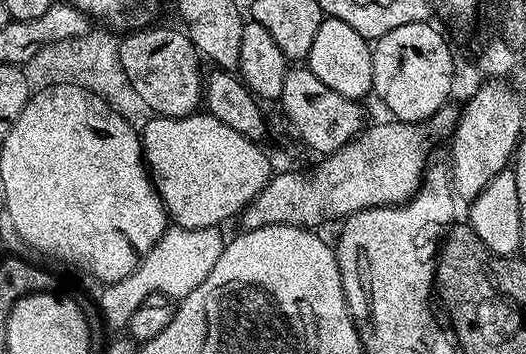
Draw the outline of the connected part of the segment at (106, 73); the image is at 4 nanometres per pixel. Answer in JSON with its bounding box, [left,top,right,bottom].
[23,33,154,129]

